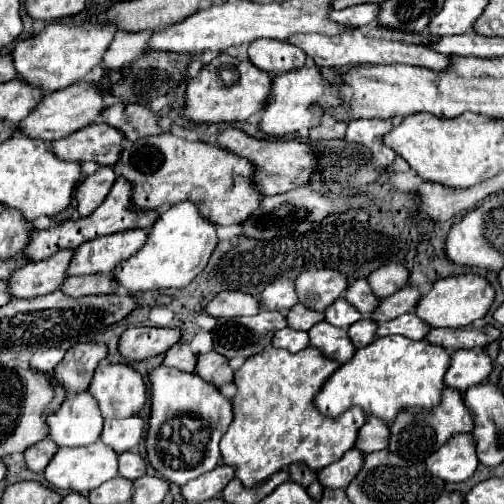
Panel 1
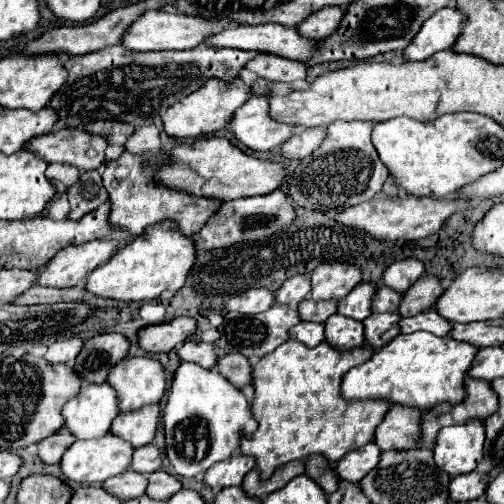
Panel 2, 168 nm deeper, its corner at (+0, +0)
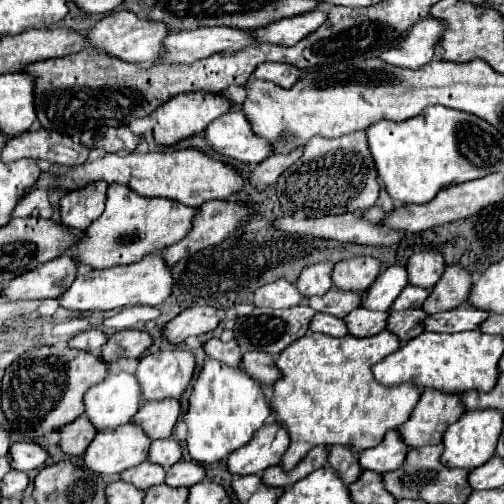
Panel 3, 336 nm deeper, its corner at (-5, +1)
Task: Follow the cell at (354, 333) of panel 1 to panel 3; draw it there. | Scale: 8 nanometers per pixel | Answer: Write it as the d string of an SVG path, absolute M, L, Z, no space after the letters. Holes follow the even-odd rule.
M422 309L390 311L388 313L388 327L386 327L386 331L392 331L400 339L400 343L406 343L412 337L422 333L424 317L426 317L426 313Z

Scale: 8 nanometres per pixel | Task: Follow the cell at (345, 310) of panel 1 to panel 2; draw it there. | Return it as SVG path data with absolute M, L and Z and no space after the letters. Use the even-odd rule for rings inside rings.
M361 282L359 286L355 286L355 290L349 292L347 298L339 302L339 314L351 316L355 320L365 320L367 316L371 316L371 298L375 290L377 290L377 284Z

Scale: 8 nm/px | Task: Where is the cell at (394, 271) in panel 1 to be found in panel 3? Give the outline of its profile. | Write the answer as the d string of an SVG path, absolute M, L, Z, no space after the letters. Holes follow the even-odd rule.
M420 251L408 259L406 271L410 285L432 289L444 273L444 259L436 251Z

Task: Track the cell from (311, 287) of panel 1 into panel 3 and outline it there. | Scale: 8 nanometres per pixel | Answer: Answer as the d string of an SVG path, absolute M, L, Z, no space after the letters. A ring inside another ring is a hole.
M352 257L340 261L332 269L332 285L340 291L366 291L380 271L380 261L374 257Z

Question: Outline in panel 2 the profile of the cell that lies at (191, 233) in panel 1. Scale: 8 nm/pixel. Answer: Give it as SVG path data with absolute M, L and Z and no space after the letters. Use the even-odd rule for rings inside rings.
M163 222L147 228L145 236L127 244L121 252L111 256L105 264L97 266L85 282L85 292L97 298L119 302L143 302L157 298L163 290L179 290L195 262L195 248L189 236L177 232L175 224Z

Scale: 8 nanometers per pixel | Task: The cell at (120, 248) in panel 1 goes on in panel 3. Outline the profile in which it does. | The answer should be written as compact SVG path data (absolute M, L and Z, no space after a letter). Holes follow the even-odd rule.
M64 253L24 275L14 277L4 287L4 297L8 301L60 297L72 285L76 273L78 273L78 261L70 253Z

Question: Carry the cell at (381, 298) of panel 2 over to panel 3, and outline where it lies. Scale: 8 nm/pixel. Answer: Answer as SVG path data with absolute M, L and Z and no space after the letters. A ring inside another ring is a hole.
M408 285L396 297L396 303L392 303L392 309L396 309L396 311L402 311L402 309L418 309L428 295L430 295L428 289L420 289L420 287Z

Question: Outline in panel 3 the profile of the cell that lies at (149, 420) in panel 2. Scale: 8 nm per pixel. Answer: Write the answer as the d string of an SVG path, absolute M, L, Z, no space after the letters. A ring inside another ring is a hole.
M178 399L164 401L144 401L140 411L132 417L132 423L142 427L150 439L166 439L172 433L172 427L180 415Z

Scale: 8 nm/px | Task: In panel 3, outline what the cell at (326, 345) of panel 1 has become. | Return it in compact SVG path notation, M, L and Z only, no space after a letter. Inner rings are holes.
M356 309L350 311L350 315L344 317L344 323L348 327L348 333L354 337L372 337L386 329L386 317L388 313L380 311L368 311L368 309Z

